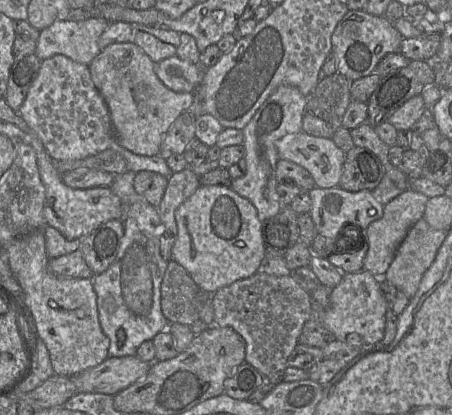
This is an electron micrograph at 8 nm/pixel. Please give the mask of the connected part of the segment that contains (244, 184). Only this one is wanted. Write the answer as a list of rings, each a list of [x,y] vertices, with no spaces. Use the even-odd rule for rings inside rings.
[[[283,84],[277,87],[257,109],[249,123],[242,129],[245,148],[246,174],[233,179],[231,189],[248,199],[257,209],[261,222],[276,215],[282,205],[277,193],[276,165],[279,161],[277,141],[287,134],[302,131],[302,119],[306,97],[294,86]]]

